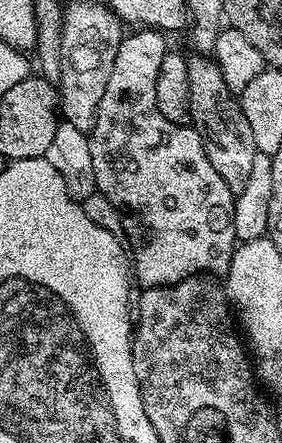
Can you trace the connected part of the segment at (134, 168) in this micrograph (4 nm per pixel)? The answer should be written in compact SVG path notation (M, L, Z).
M151 28L133 29L122 41L118 48L118 56L114 56L114 72L110 72L110 81L106 84L106 92L102 92L102 104L96 109L96 123L92 133L88 135L90 155L94 164L94 180L99 193L114 204L120 213L120 225L124 228L124 238L127 249L130 251L130 262L134 267L134 278L141 283L141 287L173 286L187 278L197 276L224 276L230 268L230 260L237 248L236 233L234 232L234 208L236 207L236 195L227 187L226 181L218 176L214 164L210 164L210 156L204 147L204 139L199 130L189 124L174 124L158 112L158 104L154 100L154 84L158 80L158 72L162 68L162 56L169 53L170 46L164 43L165 35L161 31Z

